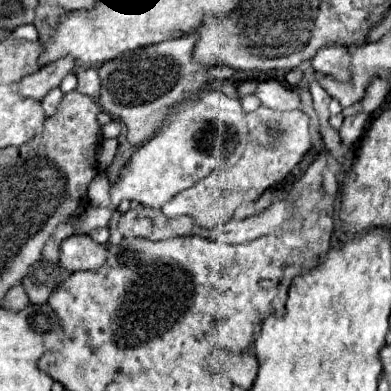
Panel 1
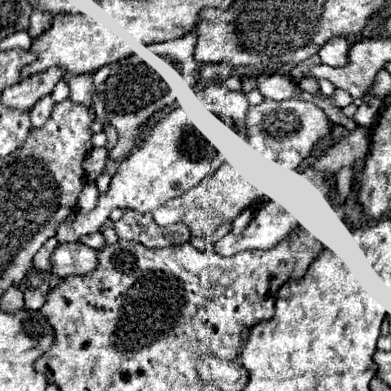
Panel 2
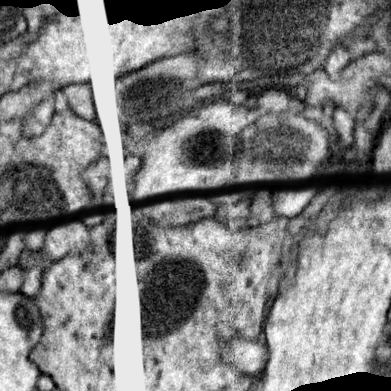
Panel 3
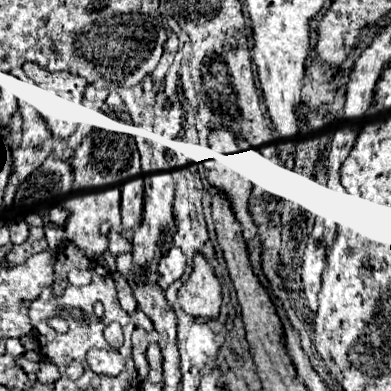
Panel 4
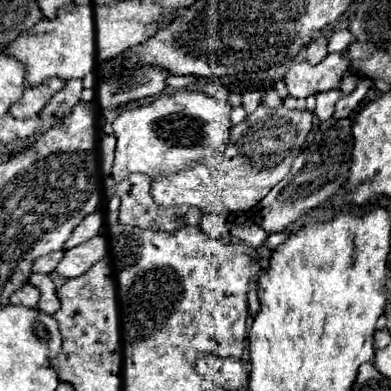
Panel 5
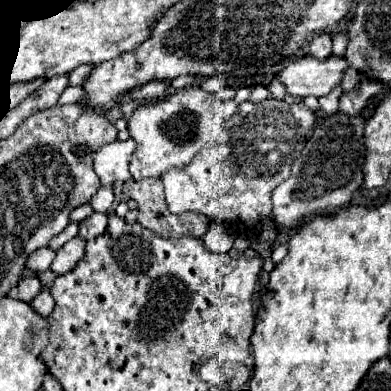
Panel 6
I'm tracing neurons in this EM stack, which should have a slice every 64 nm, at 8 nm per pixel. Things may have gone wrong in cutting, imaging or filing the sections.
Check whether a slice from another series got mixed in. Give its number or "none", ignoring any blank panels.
4

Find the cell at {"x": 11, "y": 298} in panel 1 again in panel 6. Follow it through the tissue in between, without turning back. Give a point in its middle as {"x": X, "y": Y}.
{"x": 27, "y": 289}

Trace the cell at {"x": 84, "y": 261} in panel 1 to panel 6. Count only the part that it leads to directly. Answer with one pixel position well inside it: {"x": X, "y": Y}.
{"x": 67, "y": 258}

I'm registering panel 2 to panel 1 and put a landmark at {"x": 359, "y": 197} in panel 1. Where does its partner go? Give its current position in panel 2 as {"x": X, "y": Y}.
{"x": 373, "y": 185}

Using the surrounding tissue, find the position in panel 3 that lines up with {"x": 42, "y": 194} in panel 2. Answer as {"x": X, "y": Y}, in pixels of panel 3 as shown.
{"x": 44, "y": 204}

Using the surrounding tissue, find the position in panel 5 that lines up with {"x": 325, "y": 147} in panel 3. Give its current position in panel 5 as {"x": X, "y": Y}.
{"x": 310, "y": 130}

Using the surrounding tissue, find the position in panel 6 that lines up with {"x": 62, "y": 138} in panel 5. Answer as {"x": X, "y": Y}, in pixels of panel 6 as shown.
{"x": 42, "y": 131}

